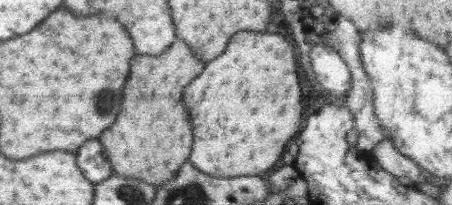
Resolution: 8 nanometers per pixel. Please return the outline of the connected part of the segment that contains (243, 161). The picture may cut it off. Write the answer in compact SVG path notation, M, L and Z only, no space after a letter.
M282 31L237 32L225 52L209 62L183 94L193 124L193 152L189 162L197 171L219 177L266 175L279 165L287 142L297 134L303 120L301 86L297 76L297 60L291 43L285 42Z

